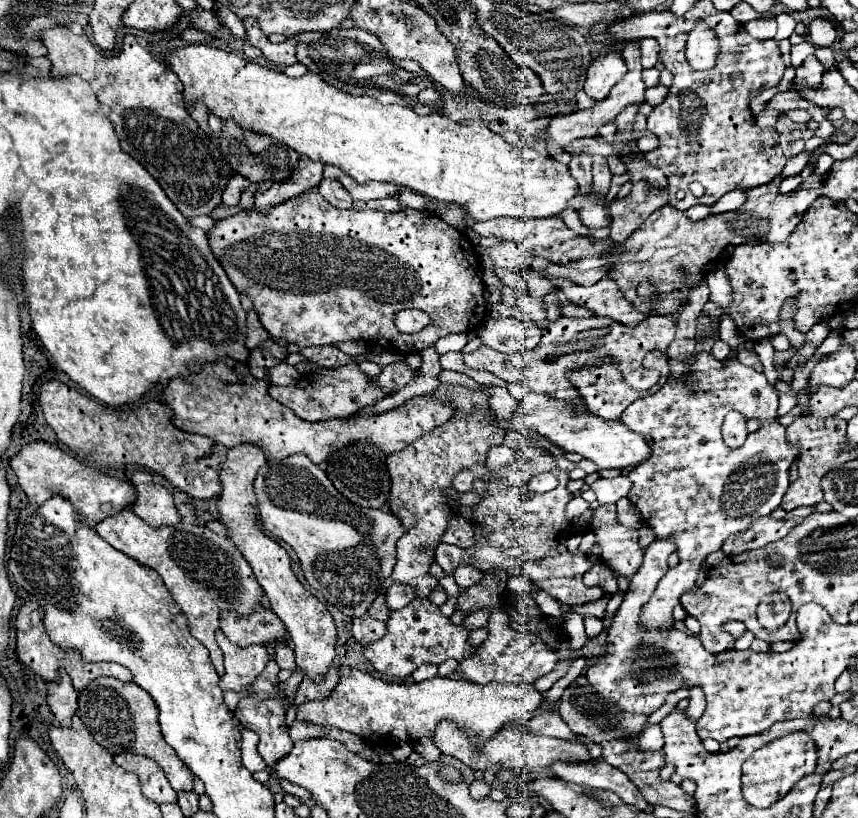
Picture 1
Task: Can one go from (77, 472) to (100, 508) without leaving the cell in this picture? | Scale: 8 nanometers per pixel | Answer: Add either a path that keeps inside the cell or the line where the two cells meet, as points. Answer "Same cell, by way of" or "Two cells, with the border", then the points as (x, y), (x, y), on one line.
Same cell, by way of (88, 491)

